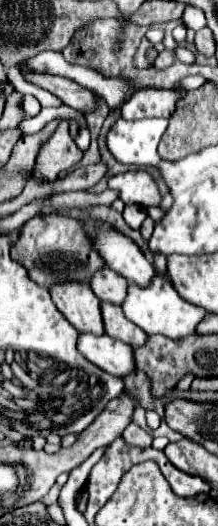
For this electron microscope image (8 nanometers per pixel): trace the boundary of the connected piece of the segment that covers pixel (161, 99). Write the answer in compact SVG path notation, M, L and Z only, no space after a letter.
M145 89L137 91L125 105L123 117L125 119L147 119L147 117L165 117L169 119L177 107L177 101L183 97L185 91L181 89Z

